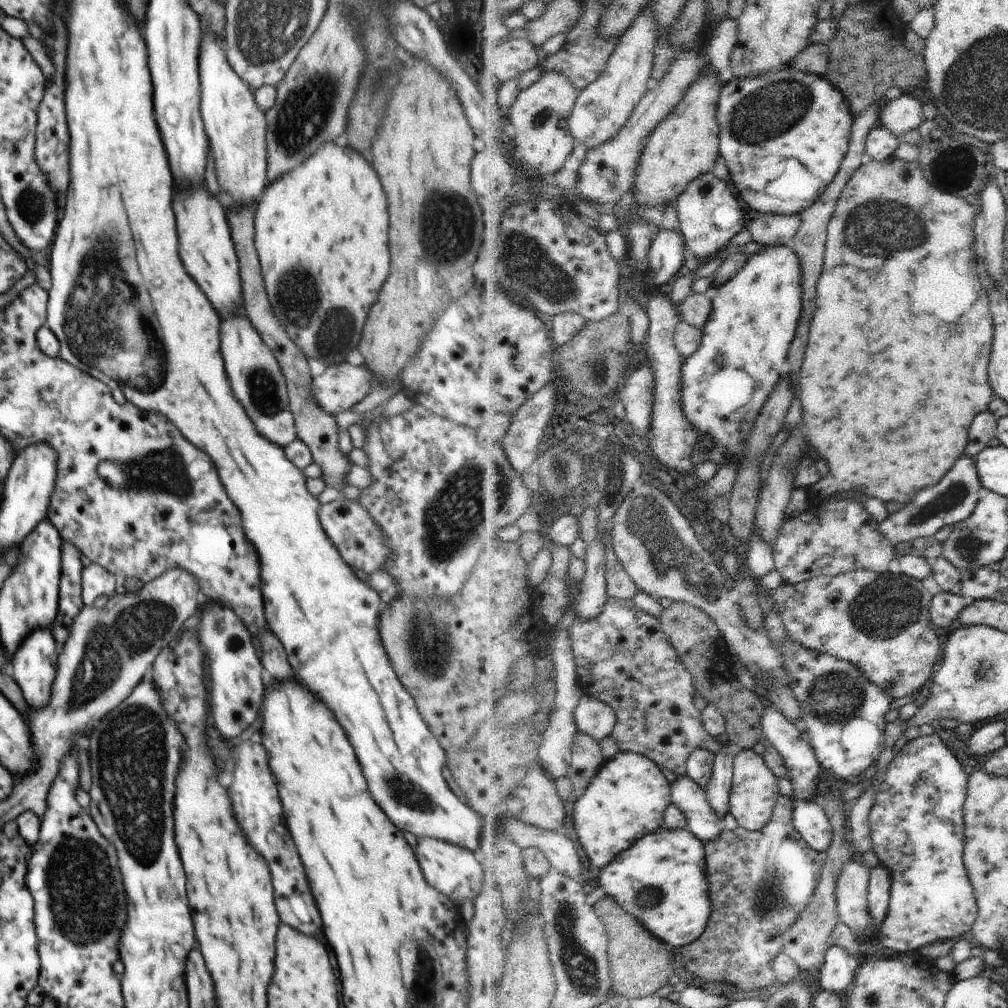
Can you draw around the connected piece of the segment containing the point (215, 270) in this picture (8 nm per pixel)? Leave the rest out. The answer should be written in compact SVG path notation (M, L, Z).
M198 186L198 188L180 188L180 190L174 192L174 212L176 212L176 222L178 222L178 242L180 242L180 234L182 234L184 268L190 272L194 282L208 294L208 300L212 302L212 306L216 306L216 310L220 314L230 314L232 310L240 312L243 307L243 295L241 281L239 280L239 263L226 210L220 206L218 198L214 198L204 186Z

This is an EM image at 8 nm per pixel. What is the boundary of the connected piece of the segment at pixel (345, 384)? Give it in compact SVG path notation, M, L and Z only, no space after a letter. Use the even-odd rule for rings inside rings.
M347 362L330 365L311 383L311 396L324 412L332 417L363 401L372 391L373 377L363 366Z

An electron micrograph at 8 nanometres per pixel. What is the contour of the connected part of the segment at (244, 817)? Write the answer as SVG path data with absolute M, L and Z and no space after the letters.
M242 742L238 748L234 748L232 754L236 758L234 784L230 786L233 813L243 833L246 834L250 846L254 846L266 858L272 870L274 900L276 900L280 920L284 924L292 924L296 930L306 935L316 936L322 928L320 912L312 898L298 849L292 840L290 830L286 828L286 818L278 798L276 780L272 778L272 772L268 768L268 754L262 744L252 744L252 742Z

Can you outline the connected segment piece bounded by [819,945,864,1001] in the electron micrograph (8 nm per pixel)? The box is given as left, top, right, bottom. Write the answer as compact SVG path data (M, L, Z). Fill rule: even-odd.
M843 946L831 947L821 972L819 989L839 993L849 1001L862 964L860 958L849 953Z

